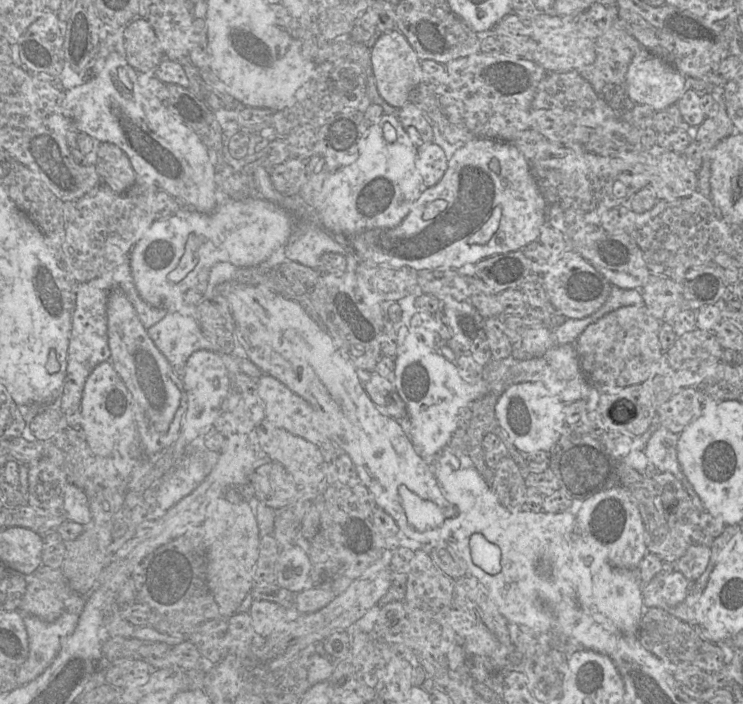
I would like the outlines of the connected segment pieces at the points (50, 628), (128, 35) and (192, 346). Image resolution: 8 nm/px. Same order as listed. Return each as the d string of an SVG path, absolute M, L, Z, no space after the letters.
M72 593L66 600L63 614L53 622L43 621L35 616L23 614L29 653L26 660L17 668L18 685L25 685L41 675L59 653L65 640L76 628L79 616L84 608L86 597L78 593Z
M135 18L125 27L123 44L128 64L138 72L154 73L164 59L155 31L146 18Z
M168 311L159 322L147 329L147 333L172 366L185 363L194 351L200 349L218 352L218 345L203 336L195 317L176 311Z

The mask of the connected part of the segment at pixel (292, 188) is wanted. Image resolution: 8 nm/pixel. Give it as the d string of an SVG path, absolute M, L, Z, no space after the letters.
M289 158L270 169L274 188L284 196L298 197L306 184L307 166L304 158Z

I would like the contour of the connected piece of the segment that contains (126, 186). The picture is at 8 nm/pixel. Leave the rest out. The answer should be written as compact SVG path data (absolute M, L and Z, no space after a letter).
M100 143L95 167L104 184L116 193L127 192L137 181L128 156L115 144Z

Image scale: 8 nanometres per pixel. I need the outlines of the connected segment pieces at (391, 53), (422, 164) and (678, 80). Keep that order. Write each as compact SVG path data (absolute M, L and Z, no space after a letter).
M398 30L381 33L371 48L372 70L381 97L394 108L403 107L411 99L411 92L422 81L421 61L405 36Z
M435 143L418 147L417 169L426 188L432 187L443 177L448 167L448 158Z
M641 47L633 56L626 73L626 92L636 104L651 106L655 111L665 111L677 104L685 92L687 77L672 64Z

